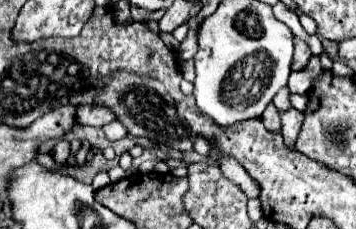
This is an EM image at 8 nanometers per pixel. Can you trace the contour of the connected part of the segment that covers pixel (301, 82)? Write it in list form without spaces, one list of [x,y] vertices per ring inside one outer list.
[[[313,56],[309,60],[309,66],[305,70],[291,72],[291,78],[289,78],[289,84],[287,84],[289,90],[291,90],[291,94],[305,94],[305,92],[309,92],[311,90],[311,80],[315,76],[319,76],[321,72],[323,72],[323,66],[321,66],[319,58]]]

